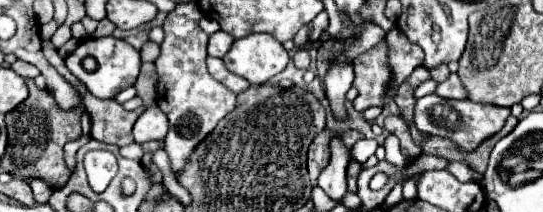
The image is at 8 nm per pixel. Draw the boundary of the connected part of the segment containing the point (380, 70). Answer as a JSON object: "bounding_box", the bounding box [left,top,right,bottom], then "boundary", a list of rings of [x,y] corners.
{"bounding_box":[352,40,392,112],"boundary":[[[386,40],[360,54],[358,60],[354,60],[354,72],[356,78],[352,86],[358,91],[358,96],[352,101],[353,107],[359,112],[373,106],[382,108],[386,88],[392,78]]]}

